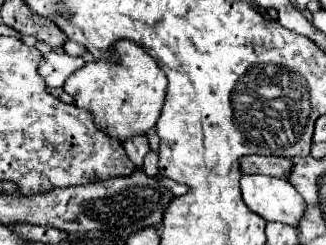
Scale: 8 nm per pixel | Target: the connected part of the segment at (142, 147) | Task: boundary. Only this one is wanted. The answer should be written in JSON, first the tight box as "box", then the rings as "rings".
{"box":[124,135,150,167],"rings":[[[134,135],[134,139],[126,139],[126,141],[124,141],[124,149],[126,149],[128,157],[132,159],[132,163],[134,163],[136,167],[142,167],[142,159],[144,159],[144,155],[150,151],[148,137],[146,137],[146,135]]]}

